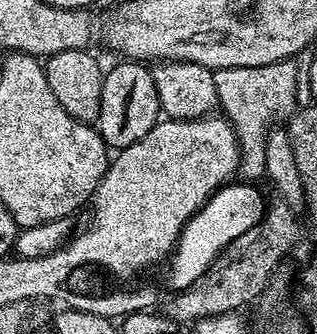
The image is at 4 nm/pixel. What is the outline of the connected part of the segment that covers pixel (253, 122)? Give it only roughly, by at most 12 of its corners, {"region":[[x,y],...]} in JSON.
{"region":[[291,59],[216,68],[238,182],[266,176],[269,131],[297,109]]}

